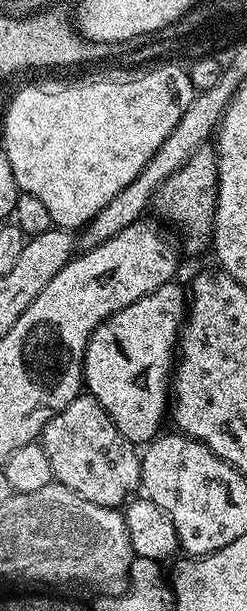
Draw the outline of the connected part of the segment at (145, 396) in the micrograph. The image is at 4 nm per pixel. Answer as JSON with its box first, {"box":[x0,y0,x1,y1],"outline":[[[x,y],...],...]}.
{"box":[83,281,187,444],"outline":[[[176,281],[168,282],[159,287],[155,292],[151,292],[147,296],[143,296],[139,300],[135,300],[135,304],[127,304],[127,308],[123,308],[119,312],[115,312],[107,320],[103,320],[93,329],[93,334],[89,337],[89,343],[85,349],[85,361],[83,363],[83,386],[88,393],[92,394],[95,400],[99,400],[99,404],[103,404],[103,408],[111,416],[111,420],[115,424],[115,428],[119,428],[119,432],[123,432],[123,436],[127,436],[127,440],[134,444],[148,444],[162,433],[164,422],[167,422],[167,411],[171,406],[171,375],[175,369],[175,355],[179,345],[179,335],[181,332],[181,324],[185,321],[187,313],[187,290],[183,285],[177,286]]]}

